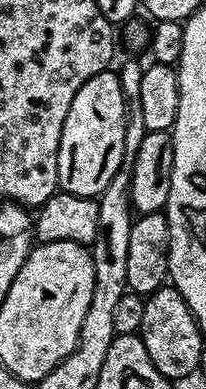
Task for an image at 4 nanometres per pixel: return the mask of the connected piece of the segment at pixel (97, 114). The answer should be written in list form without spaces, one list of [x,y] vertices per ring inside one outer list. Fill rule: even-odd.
[[[105,71],[94,75],[74,95],[66,123],[62,127],[62,143],[58,147],[59,188],[79,197],[99,198],[100,192],[114,179],[114,171],[124,158],[124,132],[126,131],[126,107],[115,72]]]

